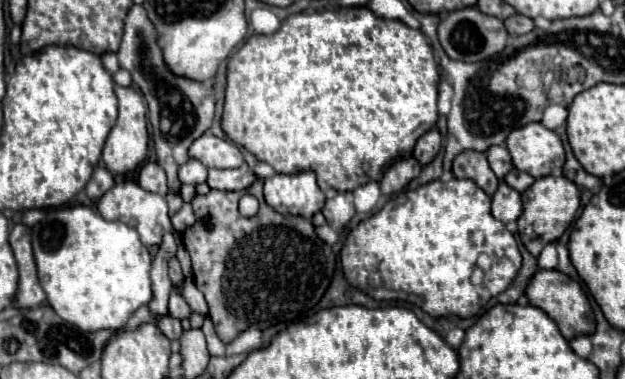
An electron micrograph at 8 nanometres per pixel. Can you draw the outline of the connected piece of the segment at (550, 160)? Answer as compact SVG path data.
M532 122L510 132L506 148L512 156L514 168L534 178L562 172L564 166L562 142L552 130L544 128L540 122Z

